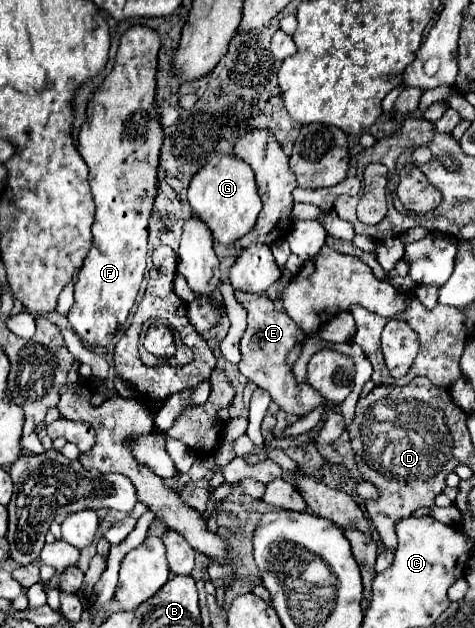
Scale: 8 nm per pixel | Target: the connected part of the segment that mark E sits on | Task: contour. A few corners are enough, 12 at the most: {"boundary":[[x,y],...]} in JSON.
{"boundary":[[234,291],[248,311],[240,373],[302,417],[326,399],[296,383],[286,353],[306,339],[268,293]]}

